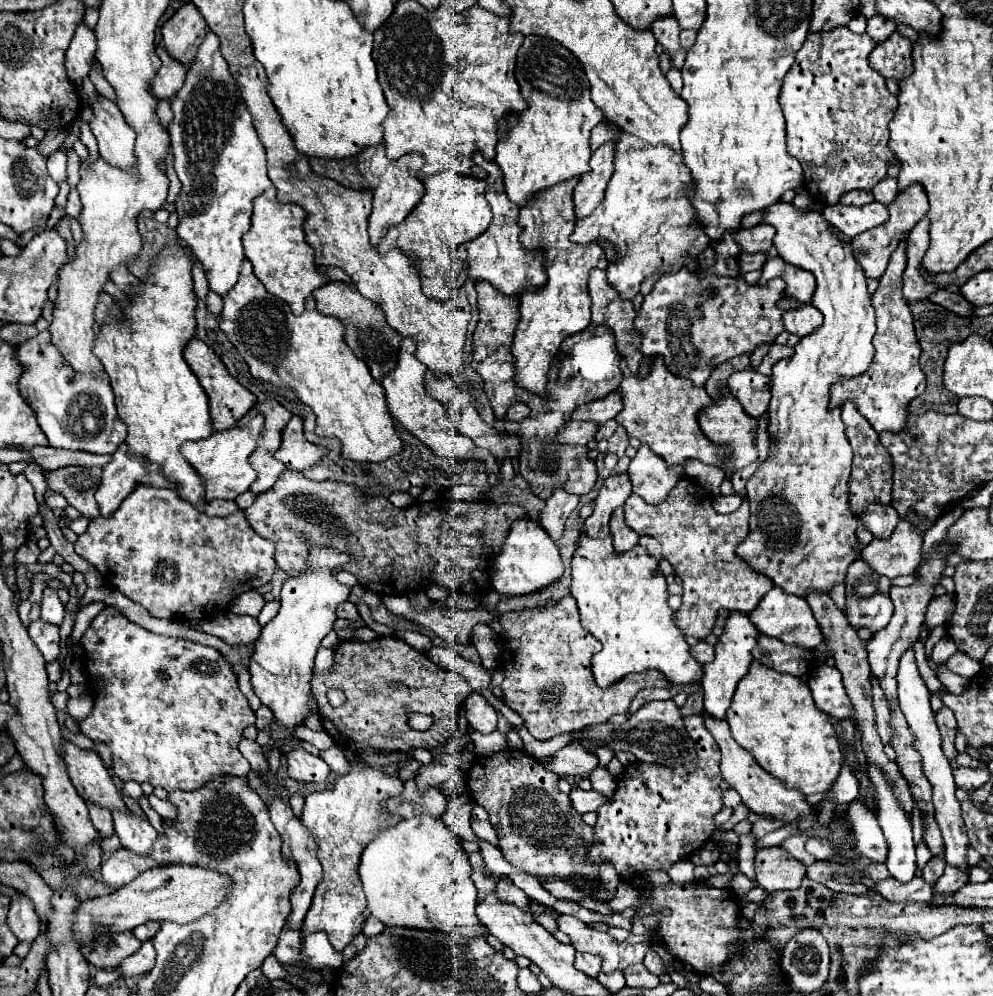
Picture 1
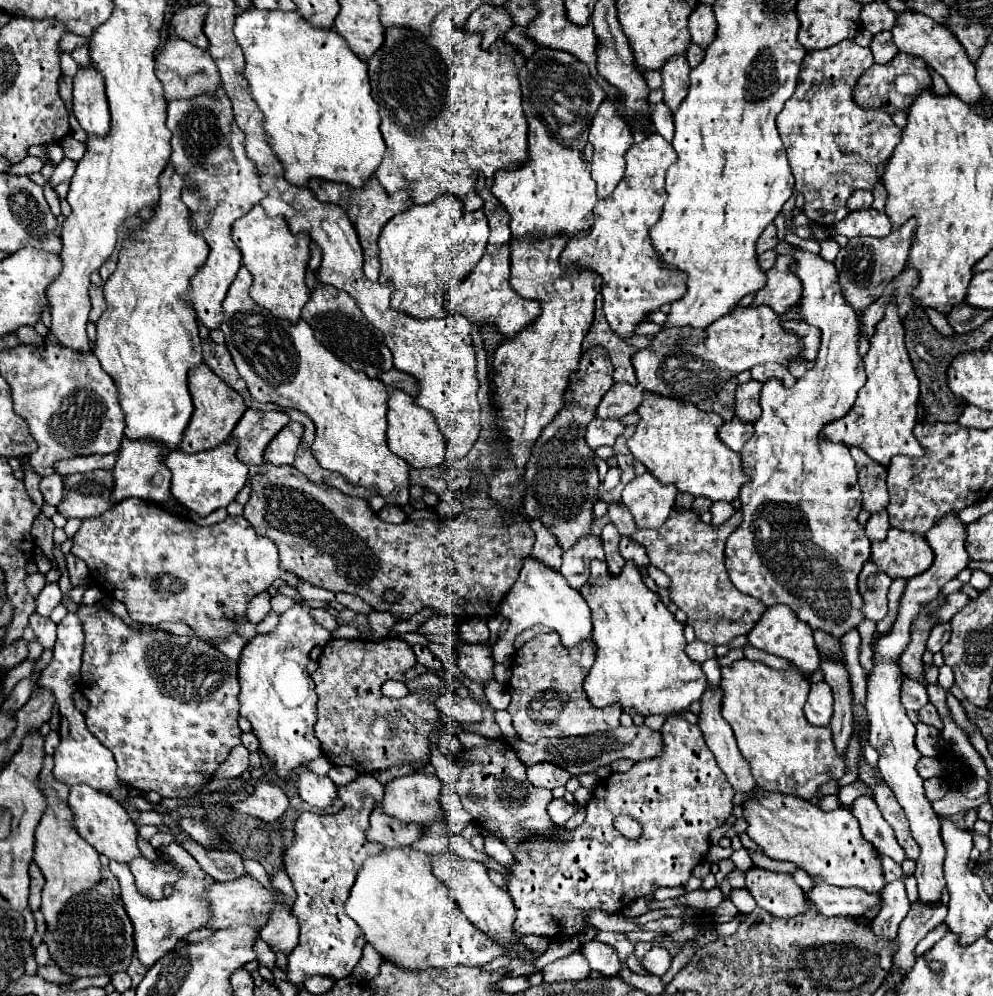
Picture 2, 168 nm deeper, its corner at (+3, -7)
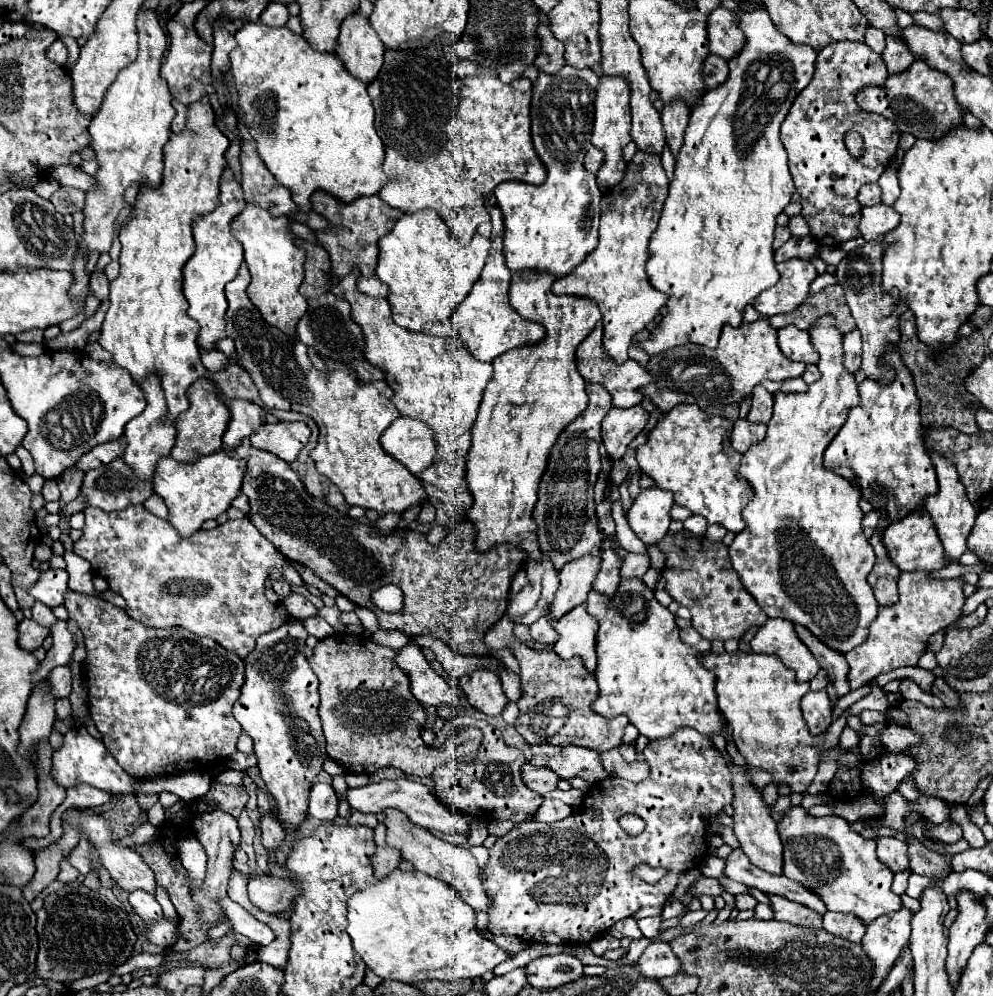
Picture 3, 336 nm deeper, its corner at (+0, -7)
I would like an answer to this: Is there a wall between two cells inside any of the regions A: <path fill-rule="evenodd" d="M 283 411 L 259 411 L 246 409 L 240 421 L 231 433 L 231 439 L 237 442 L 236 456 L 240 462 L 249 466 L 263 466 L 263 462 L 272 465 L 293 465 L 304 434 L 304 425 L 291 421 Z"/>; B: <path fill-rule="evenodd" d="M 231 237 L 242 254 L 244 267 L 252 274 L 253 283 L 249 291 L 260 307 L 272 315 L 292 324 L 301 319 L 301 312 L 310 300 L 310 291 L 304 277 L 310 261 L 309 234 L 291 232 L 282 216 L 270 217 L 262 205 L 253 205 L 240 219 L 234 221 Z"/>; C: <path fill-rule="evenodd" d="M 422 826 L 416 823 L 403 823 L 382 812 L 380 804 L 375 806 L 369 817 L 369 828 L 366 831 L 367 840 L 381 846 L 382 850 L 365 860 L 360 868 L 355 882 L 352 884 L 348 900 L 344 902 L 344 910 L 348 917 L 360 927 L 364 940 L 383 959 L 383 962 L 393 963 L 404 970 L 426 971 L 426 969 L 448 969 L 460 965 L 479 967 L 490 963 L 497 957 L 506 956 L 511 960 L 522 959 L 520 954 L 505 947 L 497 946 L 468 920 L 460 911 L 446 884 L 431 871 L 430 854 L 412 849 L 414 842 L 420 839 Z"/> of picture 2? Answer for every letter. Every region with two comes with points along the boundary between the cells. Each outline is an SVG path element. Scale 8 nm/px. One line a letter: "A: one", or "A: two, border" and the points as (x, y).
A: two, border (290, 421), (263, 449), (262, 457), (265, 461)
B: one
C: two, border (410, 846), (404, 845), (382, 849)

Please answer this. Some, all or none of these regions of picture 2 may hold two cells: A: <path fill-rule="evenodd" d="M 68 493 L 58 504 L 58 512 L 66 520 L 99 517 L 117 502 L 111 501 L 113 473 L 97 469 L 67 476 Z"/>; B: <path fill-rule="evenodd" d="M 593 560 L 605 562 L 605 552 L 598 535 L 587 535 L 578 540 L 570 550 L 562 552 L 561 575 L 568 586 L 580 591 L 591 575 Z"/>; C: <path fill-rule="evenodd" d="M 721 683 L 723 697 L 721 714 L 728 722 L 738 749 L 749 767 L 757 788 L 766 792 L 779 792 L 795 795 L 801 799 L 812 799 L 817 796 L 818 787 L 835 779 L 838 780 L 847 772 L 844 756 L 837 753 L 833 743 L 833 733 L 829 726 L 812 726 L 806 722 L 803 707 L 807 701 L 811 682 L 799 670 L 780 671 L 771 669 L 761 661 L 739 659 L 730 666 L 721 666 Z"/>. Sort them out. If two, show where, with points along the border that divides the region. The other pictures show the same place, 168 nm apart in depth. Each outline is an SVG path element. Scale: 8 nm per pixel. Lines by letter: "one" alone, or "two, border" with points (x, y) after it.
A: one
B: one
C: one

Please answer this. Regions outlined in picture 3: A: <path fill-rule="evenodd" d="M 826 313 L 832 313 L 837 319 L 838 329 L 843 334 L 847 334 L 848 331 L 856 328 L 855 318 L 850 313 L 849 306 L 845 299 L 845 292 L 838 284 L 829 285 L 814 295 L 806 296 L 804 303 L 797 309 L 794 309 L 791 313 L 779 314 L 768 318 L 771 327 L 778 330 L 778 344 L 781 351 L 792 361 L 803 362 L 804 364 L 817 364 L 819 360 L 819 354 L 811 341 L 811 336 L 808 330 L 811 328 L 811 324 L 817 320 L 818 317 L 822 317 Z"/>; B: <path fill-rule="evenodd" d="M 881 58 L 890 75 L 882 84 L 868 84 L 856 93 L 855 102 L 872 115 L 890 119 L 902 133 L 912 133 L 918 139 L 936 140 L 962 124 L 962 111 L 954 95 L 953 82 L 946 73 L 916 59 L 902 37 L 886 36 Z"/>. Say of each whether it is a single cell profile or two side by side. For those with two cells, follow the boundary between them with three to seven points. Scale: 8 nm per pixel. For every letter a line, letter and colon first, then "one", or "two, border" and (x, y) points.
A: two, border (777, 329), (780, 326), (794, 323), (799, 328), (807, 330)
B: two, border (916, 60), (913, 60), (903, 70), (890, 74)

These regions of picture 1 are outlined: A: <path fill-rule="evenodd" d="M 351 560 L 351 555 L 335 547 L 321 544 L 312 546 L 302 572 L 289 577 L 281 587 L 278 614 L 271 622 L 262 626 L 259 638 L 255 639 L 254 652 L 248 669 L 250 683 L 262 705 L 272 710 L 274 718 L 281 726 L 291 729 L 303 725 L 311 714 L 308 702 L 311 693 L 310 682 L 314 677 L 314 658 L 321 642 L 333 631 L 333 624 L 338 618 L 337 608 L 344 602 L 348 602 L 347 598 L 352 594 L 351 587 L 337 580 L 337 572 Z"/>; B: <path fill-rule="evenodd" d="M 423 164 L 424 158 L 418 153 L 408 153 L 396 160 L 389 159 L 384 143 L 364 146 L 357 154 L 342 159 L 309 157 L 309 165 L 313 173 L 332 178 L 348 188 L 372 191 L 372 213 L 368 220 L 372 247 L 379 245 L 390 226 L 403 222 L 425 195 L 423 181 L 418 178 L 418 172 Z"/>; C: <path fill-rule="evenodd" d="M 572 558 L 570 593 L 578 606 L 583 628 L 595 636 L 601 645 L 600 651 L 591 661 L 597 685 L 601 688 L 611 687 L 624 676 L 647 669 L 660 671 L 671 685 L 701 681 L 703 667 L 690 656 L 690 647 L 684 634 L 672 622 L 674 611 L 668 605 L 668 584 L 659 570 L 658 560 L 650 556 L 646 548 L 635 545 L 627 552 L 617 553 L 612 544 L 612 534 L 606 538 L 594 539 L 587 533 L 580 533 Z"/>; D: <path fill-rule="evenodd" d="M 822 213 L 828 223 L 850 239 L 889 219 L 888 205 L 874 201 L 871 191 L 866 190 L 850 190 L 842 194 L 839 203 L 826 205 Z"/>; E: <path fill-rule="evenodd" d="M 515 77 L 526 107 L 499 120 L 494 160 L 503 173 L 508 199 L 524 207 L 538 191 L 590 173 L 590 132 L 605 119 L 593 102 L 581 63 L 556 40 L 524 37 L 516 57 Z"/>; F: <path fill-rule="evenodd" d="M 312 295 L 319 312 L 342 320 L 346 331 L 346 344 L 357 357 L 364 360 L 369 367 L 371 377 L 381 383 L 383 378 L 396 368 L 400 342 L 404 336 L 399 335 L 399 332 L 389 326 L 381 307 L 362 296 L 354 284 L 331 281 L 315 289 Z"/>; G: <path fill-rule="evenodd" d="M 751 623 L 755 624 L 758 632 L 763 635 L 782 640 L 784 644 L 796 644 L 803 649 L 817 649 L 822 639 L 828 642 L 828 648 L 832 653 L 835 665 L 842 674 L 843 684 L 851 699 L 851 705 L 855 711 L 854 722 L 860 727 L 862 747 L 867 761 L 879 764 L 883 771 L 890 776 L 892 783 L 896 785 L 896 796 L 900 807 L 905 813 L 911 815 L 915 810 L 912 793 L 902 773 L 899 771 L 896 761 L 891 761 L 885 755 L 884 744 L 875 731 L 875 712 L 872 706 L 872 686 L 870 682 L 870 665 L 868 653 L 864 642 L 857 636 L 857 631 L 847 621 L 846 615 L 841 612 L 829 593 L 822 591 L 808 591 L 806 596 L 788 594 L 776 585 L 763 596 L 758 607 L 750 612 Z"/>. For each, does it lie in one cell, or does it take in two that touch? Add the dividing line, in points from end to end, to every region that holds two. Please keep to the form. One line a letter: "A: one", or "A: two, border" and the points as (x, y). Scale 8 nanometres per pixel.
A: one
B: one
C: one
D: two, border (874, 201), (858, 206), (839, 203)
E: one
F: one
G: two, border (804, 597), (814, 617), (824, 637)

